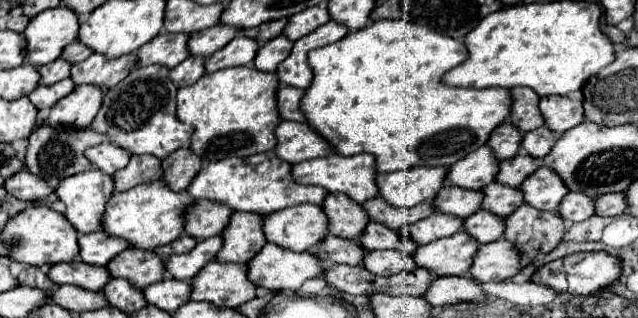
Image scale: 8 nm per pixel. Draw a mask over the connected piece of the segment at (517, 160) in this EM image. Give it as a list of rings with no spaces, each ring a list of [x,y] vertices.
[[[516,155],[508,161],[500,161],[500,173],[496,173],[496,183],[518,187],[540,163],[528,155]]]

